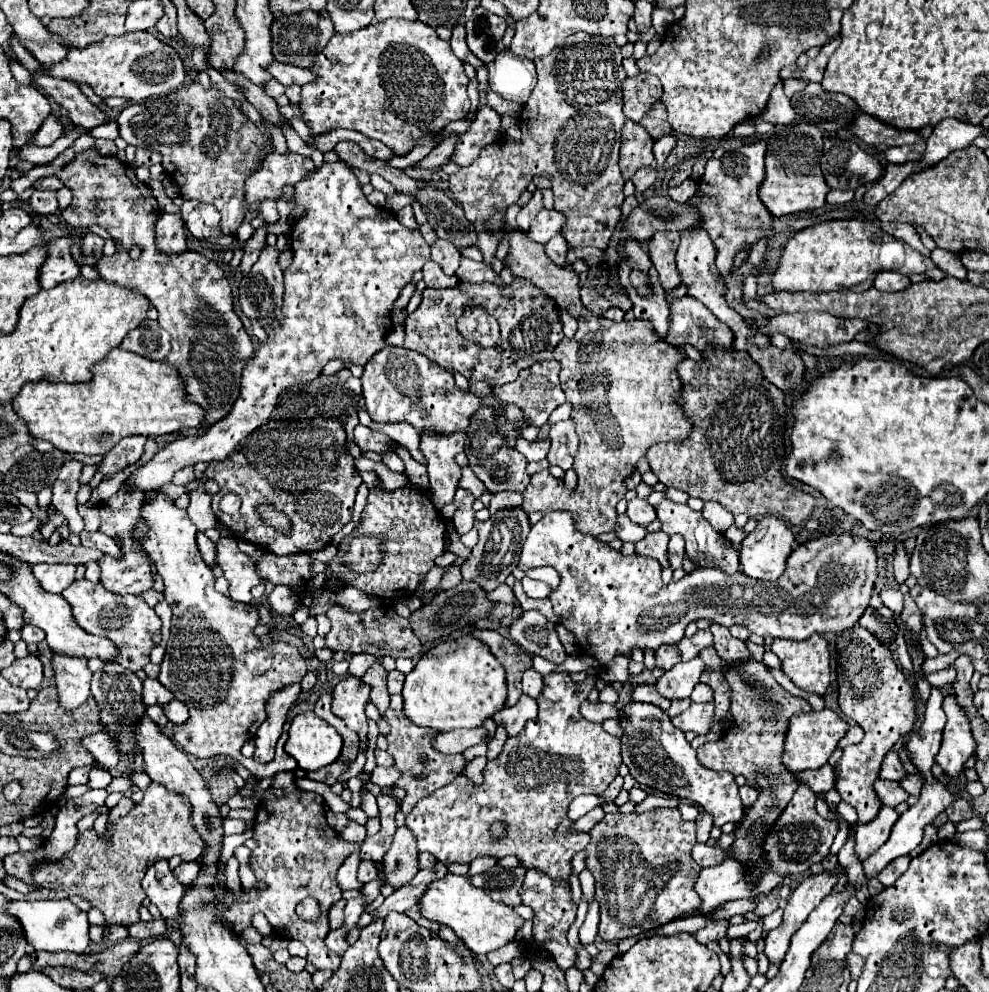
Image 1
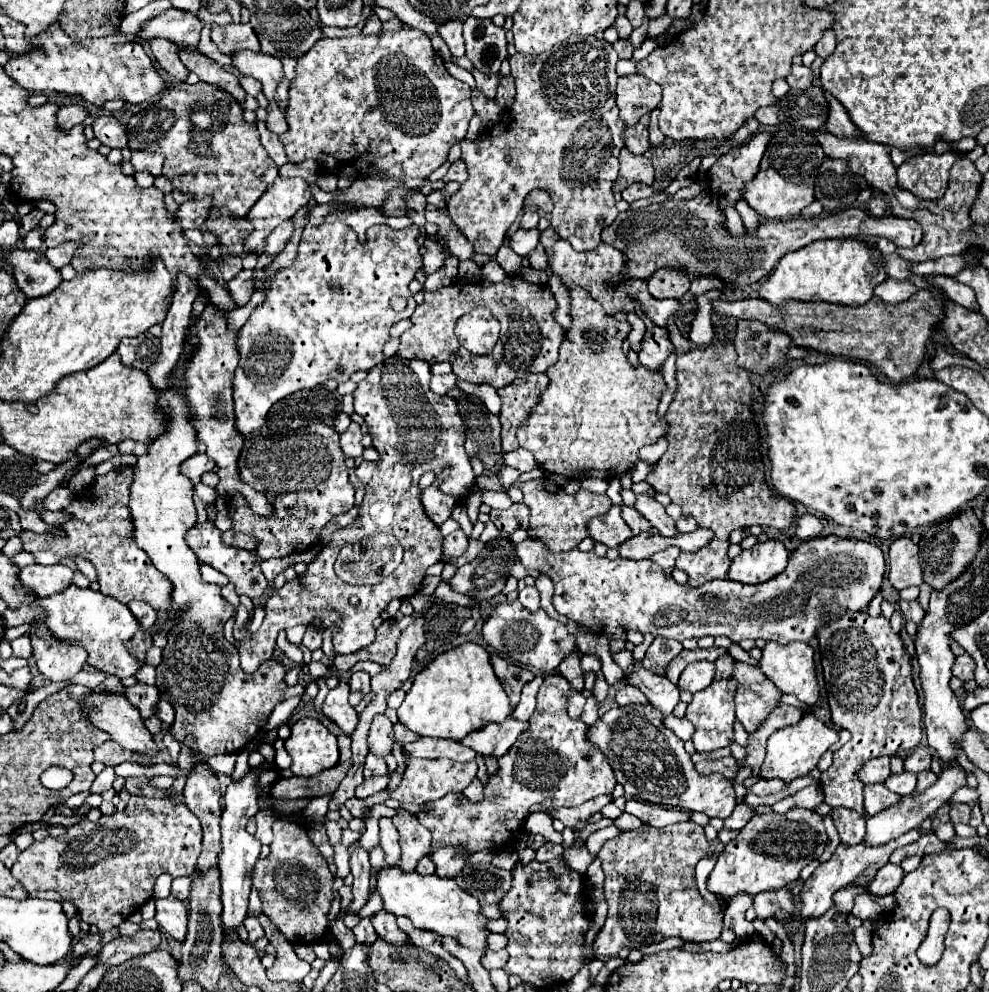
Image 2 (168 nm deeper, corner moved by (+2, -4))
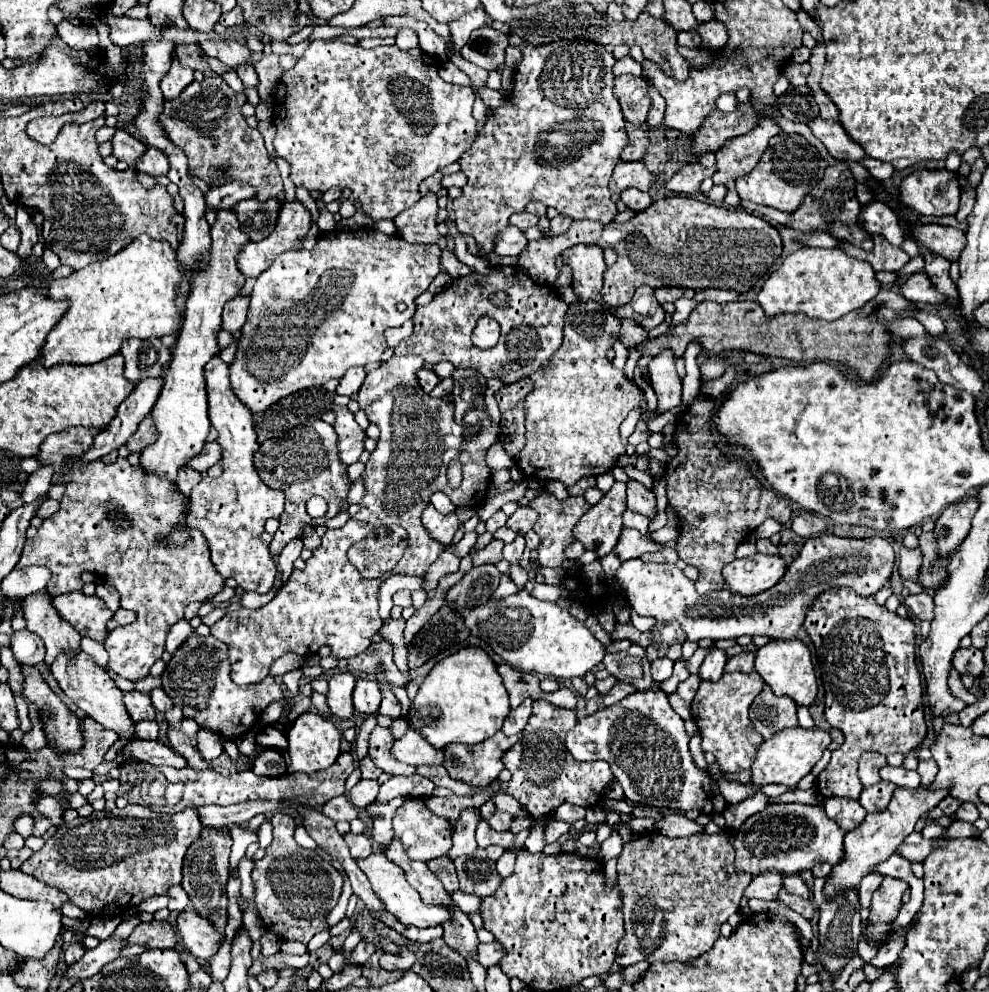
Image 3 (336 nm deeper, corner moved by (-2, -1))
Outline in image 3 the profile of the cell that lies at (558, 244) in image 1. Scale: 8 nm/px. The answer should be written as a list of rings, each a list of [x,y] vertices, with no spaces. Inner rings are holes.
[[[555,216],[553,220],[551,220],[551,232],[553,232],[553,236],[557,236],[557,234],[563,234],[569,226],[571,226],[571,218],[569,216]]]

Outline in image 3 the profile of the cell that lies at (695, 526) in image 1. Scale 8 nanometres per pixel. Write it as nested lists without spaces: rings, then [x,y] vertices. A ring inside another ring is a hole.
[[[627,480],[627,508],[643,514],[647,518],[655,518],[655,514],[657,514],[655,494],[651,490],[647,490],[641,482]]]

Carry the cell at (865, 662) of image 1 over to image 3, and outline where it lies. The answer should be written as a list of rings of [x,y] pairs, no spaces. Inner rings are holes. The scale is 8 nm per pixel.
[[[829,588],[821,592],[807,610],[803,628],[807,630],[815,654],[821,666],[821,680],[825,686],[825,718],[833,728],[839,728],[845,742],[831,752],[827,768],[819,774],[817,790],[821,796],[847,796],[857,800],[863,786],[857,776],[857,760],[863,752],[911,752],[919,748],[927,735],[923,710],[923,684],[915,662],[915,624],[909,618],[901,618],[897,612],[889,612],[879,606],[873,596],[863,598],[851,588]]]

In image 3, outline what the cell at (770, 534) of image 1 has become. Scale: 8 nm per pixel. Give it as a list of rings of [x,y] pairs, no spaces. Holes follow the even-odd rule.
[[[753,554],[743,560],[733,560],[723,568],[725,584],[739,596],[755,596],[769,590],[785,574],[785,562],[781,556]]]

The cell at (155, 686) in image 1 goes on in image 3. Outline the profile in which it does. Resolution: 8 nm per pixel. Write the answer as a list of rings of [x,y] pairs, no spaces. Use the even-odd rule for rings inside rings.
[[[137,690],[125,692],[125,706],[127,706],[127,712],[129,712],[131,720],[135,720],[135,722],[155,718],[155,708],[151,704],[149,694],[141,694]]]

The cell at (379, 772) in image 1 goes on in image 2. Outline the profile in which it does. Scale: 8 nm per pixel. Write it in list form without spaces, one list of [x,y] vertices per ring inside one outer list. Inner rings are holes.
[[[389,775],[369,777],[369,779],[365,779],[365,781],[361,783],[361,787],[355,791],[355,795],[357,795],[359,799],[365,799],[365,797],[369,797],[369,795],[373,795],[373,793],[385,791],[385,789],[387,789],[387,783],[389,783]]]

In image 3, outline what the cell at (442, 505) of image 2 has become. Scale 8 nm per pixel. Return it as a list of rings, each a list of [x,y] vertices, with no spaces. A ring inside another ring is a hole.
[[[427,506],[423,512],[423,526],[427,528],[429,536],[435,542],[447,546],[447,544],[451,544],[453,534],[457,532],[457,516],[455,514],[443,516],[433,506]]]

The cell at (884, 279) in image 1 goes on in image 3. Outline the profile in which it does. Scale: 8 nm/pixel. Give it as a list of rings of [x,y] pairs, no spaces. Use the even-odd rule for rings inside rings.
[[[919,272],[919,274],[913,274],[907,278],[907,282],[899,288],[901,294],[909,300],[909,302],[927,302],[927,304],[945,304],[947,302],[947,296],[943,296],[941,292],[935,290],[935,286],[931,284],[929,276]]]

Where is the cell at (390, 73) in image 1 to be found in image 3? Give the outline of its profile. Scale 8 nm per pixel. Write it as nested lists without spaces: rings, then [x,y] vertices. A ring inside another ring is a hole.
[[[341,40],[311,42],[297,64],[283,72],[273,96],[273,124],[277,128],[273,144],[277,154],[289,162],[295,186],[321,194],[333,186],[349,188],[351,194],[339,208],[343,218],[361,210],[375,222],[383,218],[393,220],[399,212],[413,206],[421,198],[421,180],[457,162],[477,136],[477,120],[471,114],[473,90],[443,82],[437,74],[439,66],[441,62],[421,48],[403,52],[397,46],[377,46],[365,50]],[[395,154],[407,154],[411,166],[395,166]]]

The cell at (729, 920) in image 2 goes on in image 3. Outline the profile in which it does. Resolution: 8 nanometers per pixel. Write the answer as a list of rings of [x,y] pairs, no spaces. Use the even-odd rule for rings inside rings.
[[[761,872],[753,878],[749,888],[745,890],[745,898],[761,898],[761,900],[775,900],[781,888],[783,876],[779,872]]]

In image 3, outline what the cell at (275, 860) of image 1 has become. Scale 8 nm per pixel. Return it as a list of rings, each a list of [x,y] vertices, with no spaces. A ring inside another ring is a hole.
[[[275,814],[273,824],[273,842],[265,848],[263,860],[255,862],[251,872],[255,884],[255,910],[263,920],[265,928],[281,936],[283,940],[297,940],[309,944],[309,940],[327,928],[327,914],[335,908],[343,876],[331,864],[325,864],[313,850],[297,846],[293,832],[295,820],[289,814]]]

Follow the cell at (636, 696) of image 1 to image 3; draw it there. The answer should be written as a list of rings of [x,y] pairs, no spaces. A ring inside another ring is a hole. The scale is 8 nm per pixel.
[[[617,680],[617,682],[613,684],[613,688],[611,688],[607,694],[603,694],[603,704],[605,704],[605,706],[613,706],[613,704],[617,704],[619,700],[623,700],[625,696],[633,694],[633,692],[635,692],[635,688],[633,688],[631,684],[627,684],[627,682],[623,682],[623,680]]]

